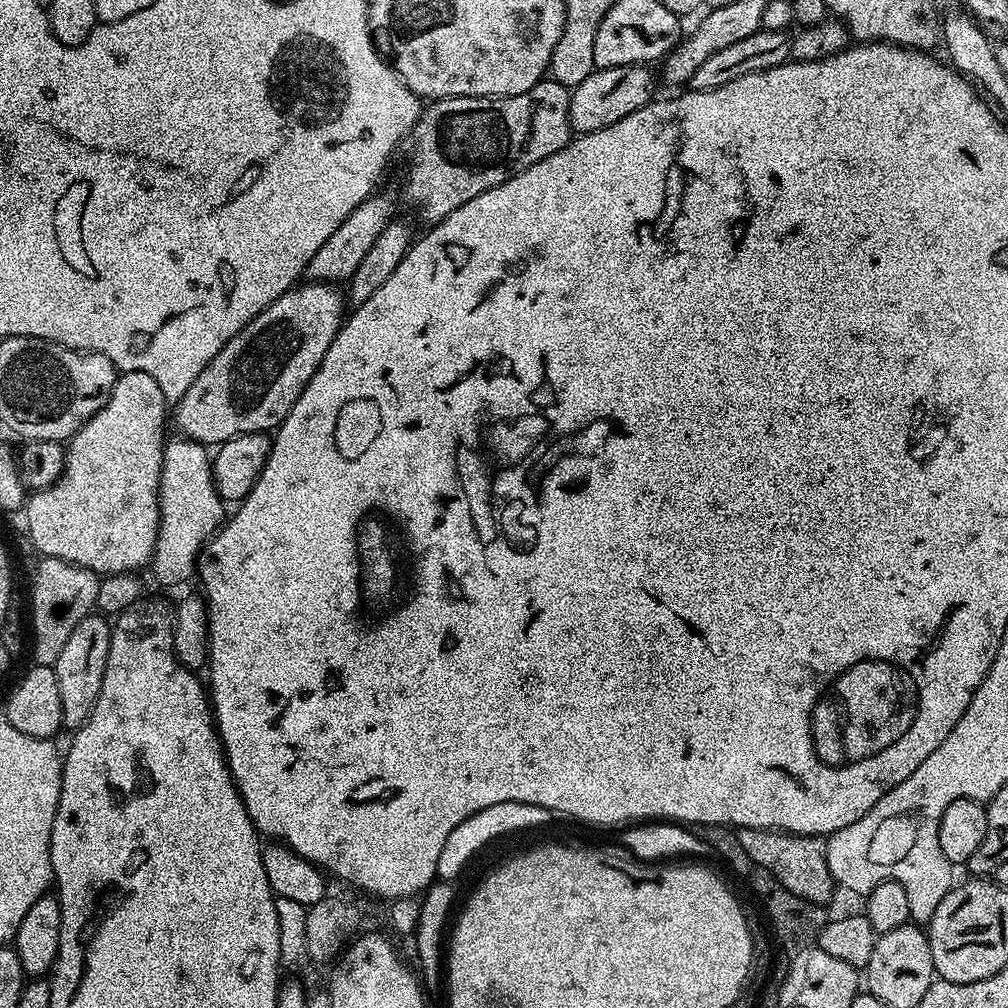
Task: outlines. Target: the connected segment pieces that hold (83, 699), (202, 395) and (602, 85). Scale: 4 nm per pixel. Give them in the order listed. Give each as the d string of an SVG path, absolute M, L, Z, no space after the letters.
M89 614L74 626L74 634L66 638L66 646L62 646L62 654L58 654L56 677L58 678L58 694L62 694L63 727L75 730L88 721L89 714L94 710L98 690L102 690L102 678L106 674L106 658L110 654L110 638L112 624L104 621L100 614Z
M304 282L293 286L270 306L266 306L266 310L255 316L237 336L230 338L230 342L226 342L226 346L222 346L222 350L218 350L216 357L205 366L202 374L194 378L184 397L175 401L174 420L176 416L176 428L180 431L177 433L205 446L219 446L235 436L251 432L271 433L279 428L286 414L290 414L294 402L298 402L310 378L314 378L326 350L330 350L345 319L346 296L337 285Z
M643 64L630 66L614 66L613 68L596 68L577 88L570 92L570 122L573 133L583 134L602 130L606 126L614 126L618 118L626 118L626 114L634 114L648 101L653 99L651 67Z

